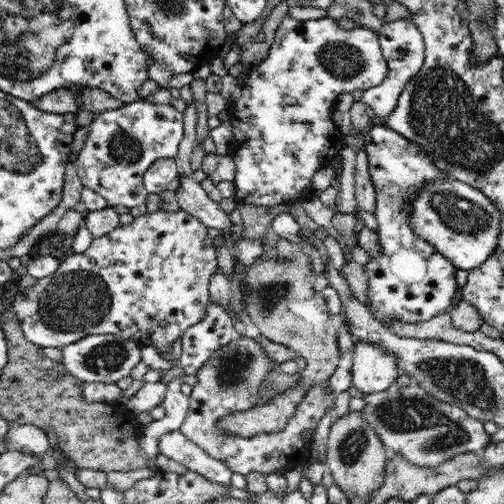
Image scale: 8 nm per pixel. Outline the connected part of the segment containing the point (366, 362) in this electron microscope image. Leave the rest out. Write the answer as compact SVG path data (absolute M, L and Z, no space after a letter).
M354 341L355 352L352 358L351 386L372 394L388 390L397 380L396 357L381 348L368 344L368 341Z

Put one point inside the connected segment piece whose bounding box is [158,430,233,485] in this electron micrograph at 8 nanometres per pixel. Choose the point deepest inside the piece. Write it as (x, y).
(175, 445)

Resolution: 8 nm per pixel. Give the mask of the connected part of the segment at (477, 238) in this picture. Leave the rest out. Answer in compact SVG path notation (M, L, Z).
M448 178L430 182L411 198L412 230L436 248L456 268L472 270L496 252L502 230L502 214L495 203L476 188Z

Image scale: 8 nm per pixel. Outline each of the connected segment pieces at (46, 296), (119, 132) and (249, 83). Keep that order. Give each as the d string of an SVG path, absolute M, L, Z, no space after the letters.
M180 209L178 212L160 210L158 212L146 213L136 217L130 224L121 224L113 232L94 239L86 252L67 256L64 261L60 261L60 264L58 264L58 267L52 274L38 279L33 286L19 289L15 294L11 294L11 306L13 306L13 313L16 314L24 336L30 342L42 348L47 346L62 348L89 334L115 334L122 335L126 339L126 336L140 336L142 332L152 332L152 336L154 336L152 342L158 344L158 346L164 346L168 342L174 342L176 336L180 336L182 332L188 330L189 326L194 326L197 322L203 320L208 301L210 300L208 282L210 282L210 276L216 272L217 268L216 252L217 250L213 248L213 239L208 236L207 226L204 226L196 217L188 214L186 210Z
M139 99L125 103L117 110L96 114L88 127L88 139L76 160L82 185L101 194L107 200L108 207L126 206L131 209L144 204L148 198L149 194L143 186L146 170L160 158L175 158L178 155L184 138L184 114L166 103L146 103Z
M291 16L283 18L282 22L275 31L274 42L269 48L266 58L263 58L258 64L248 70L248 78L243 80L240 98L230 106L230 122L232 122L232 131L234 132L231 150L229 154L234 159L236 165L236 178L234 178L235 196L237 202L252 204L260 207L274 208L277 204L291 203L301 200L300 196L304 190L308 190L312 185L312 178L318 170L329 163L330 160L338 156L339 151L346 146L345 142L338 135L335 122L330 120L338 96L344 92L354 92L354 90L368 90L384 82L388 74L387 59L384 58L381 49L378 32L368 30L367 28L355 27L351 30L338 27L338 23L333 18L322 17L314 20L296 20Z

